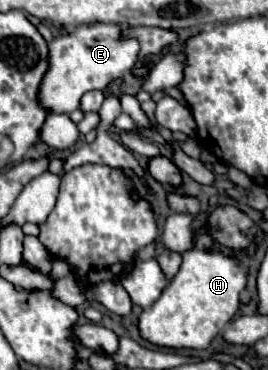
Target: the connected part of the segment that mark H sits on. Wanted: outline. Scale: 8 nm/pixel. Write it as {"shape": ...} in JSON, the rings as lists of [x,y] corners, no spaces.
{"shape":[[[189,250],[177,276],[165,286],[161,298],[139,316],[139,334],[147,342],[163,348],[205,350],[211,340],[231,322],[239,308],[239,294],[247,286],[247,268],[235,256],[221,250]]]}

